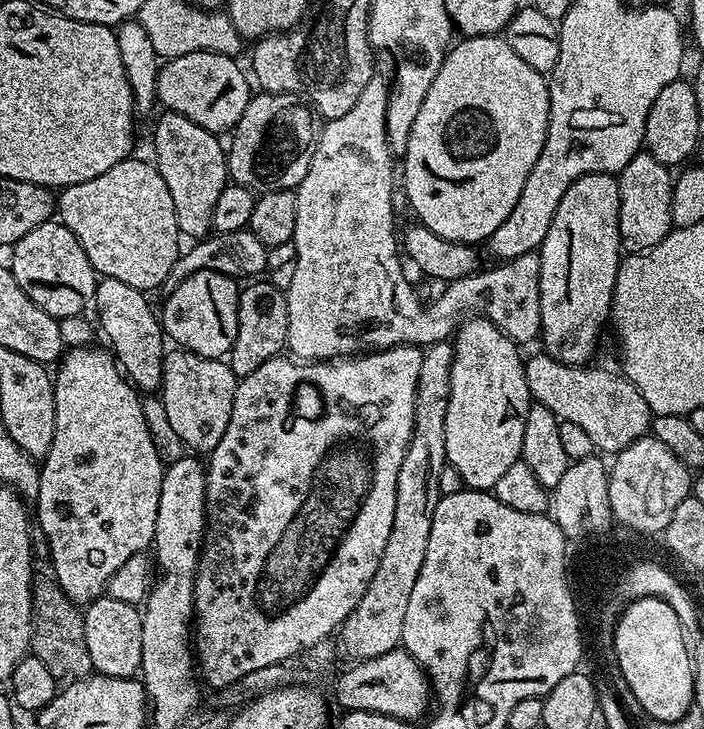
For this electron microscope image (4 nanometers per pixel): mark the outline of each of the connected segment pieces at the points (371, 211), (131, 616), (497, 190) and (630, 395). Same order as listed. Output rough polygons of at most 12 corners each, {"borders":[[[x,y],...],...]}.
{"borders":[[[389,81],[318,132],[294,190],[287,351],[541,335],[536,252],[404,277]],[[107,594],[83,609],[101,676],[135,677],[141,609]],[[503,35],[448,49],[404,151],[415,219],[510,218],[550,98]],[[524,366],[533,401],[615,454],[649,435],[654,413],[627,376]]]}

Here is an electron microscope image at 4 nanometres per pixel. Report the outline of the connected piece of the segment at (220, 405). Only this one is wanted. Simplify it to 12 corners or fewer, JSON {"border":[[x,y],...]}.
{"border":[[164,357],[158,398],[185,449],[211,453],[234,410],[231,363]]}

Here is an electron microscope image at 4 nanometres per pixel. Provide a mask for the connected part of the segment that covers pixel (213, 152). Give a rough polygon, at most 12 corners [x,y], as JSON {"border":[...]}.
{"border":[[164,110],[152,132],[181,237],[213,231],[230,182],[217,133]]}

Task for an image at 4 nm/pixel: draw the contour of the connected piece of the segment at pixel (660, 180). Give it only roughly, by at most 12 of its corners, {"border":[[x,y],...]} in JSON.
{"border":[[641,150],[618,174],[623,251],[674,225],[669,165]]}

